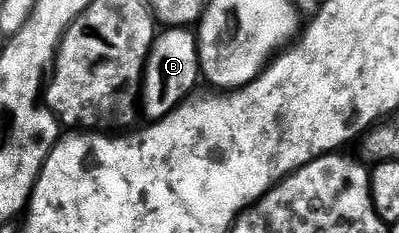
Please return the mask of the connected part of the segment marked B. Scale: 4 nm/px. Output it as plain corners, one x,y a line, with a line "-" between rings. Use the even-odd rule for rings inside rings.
168,28
157,33
144,61
144,70
138,89
140,110
148,120
164,118
175,106
196,88
196,81
201,81
200,51
196,48
196,36
188,28

